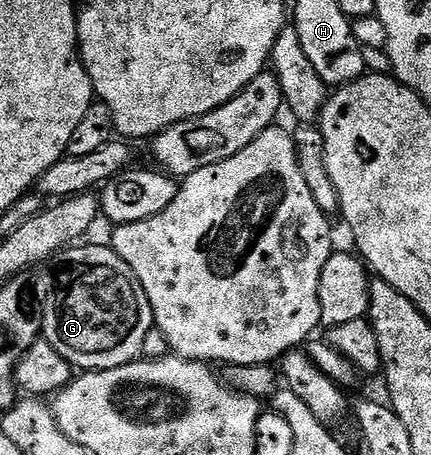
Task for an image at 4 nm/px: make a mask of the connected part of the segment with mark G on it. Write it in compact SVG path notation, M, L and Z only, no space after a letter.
M79 243L74 247L68 247L54 258L55 265L55 282L51 285L51 290L47 293L47 298L41 301L41 337L42 340L48 341L53 347L53 351L57 351L57 355L61 355L61 359L65 359L79 371L94 371L97 369L112 369L113 367L121 367L127 365L130 361L136 360L141 354L141 343L145 343L145 335L149 335L149 331L155 323L153 315L153 307L149 303L149 299L145 295L145 287L141 287L141 283L137 279L137 275L133 275L133 271L129 267L129 263L125 263L125 259L121 259L114 251L109 251L106 244L103 245L83 245L87 243Z

